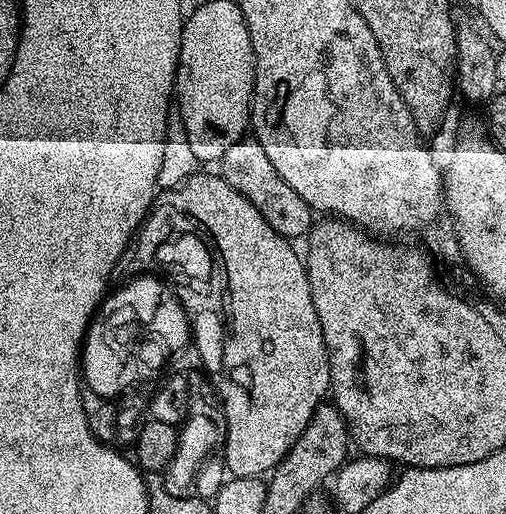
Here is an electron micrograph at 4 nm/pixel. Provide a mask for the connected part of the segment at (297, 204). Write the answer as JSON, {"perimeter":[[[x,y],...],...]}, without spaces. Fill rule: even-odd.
{"perimeter":[[[242,139],[231,143],[231,147],[227,147],[227,151],[221,156],[219,176],[231,183],[231,187],[235,187],[235,191],[239,191],[243,199],[251,202],[255,211],[259,211],[259,215],[263,215],[263,219],[267,219],[267,223],[271,223],[271,227],[279,235],[290,239],[304,238],[313,228],[315,211],[286,183],[283,175],[275,171],[275,163],[267,159],[267,151],[263,151],[257,140]]]}

